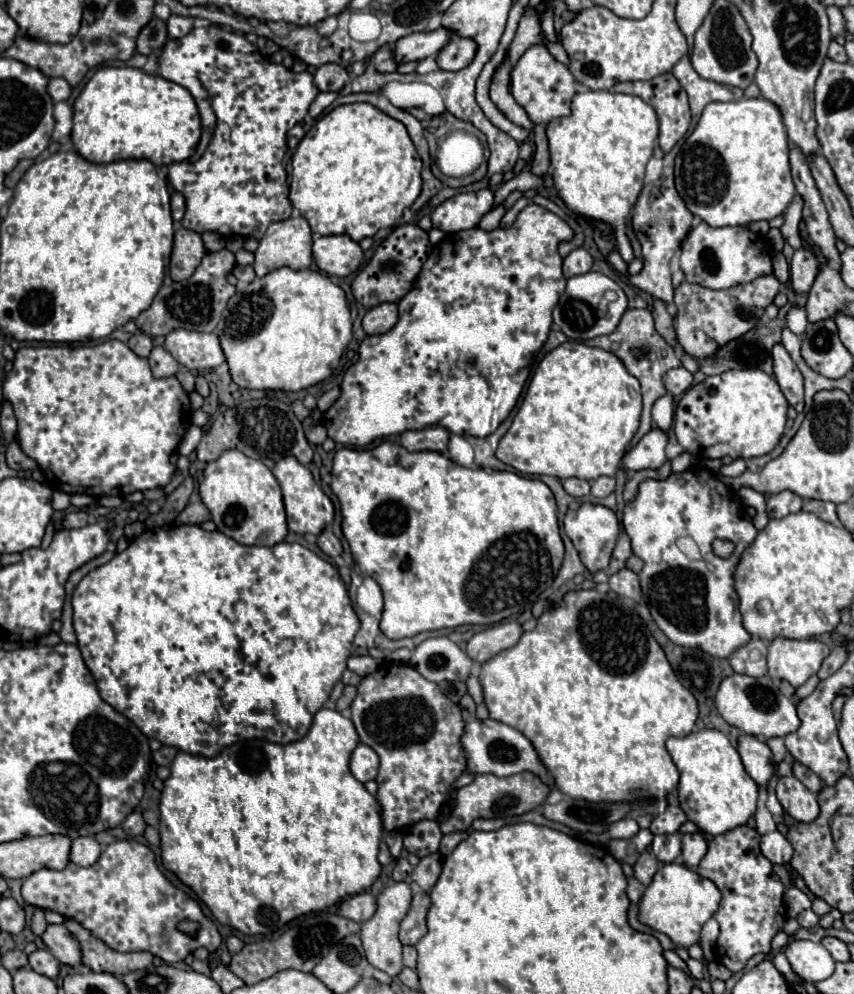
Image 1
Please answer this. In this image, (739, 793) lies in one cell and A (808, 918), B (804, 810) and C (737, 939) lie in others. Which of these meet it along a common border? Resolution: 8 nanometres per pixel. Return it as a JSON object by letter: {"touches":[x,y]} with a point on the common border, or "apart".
{"A":"apart","B":"apart","C":{"touches":[731,829]}}

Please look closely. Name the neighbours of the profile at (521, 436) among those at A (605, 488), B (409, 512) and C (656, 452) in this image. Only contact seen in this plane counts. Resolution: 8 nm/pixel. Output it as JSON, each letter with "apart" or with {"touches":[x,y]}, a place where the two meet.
{"A":{"touches":[602,476]},"B":{"touches":[527,475]},"C":{"touches":[623,456]}}

